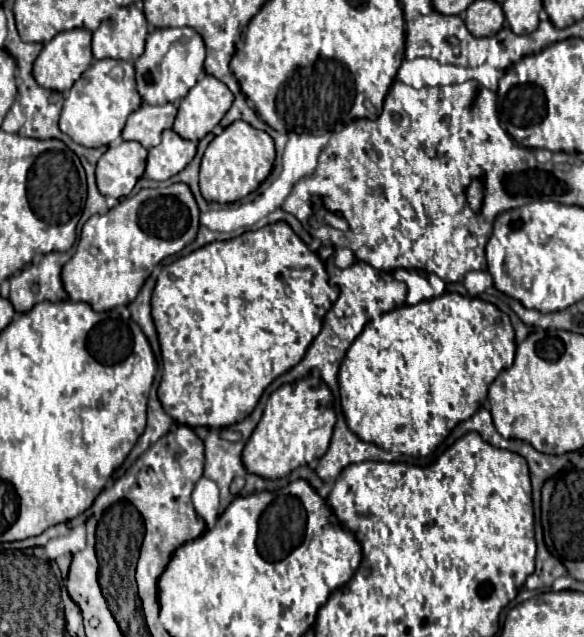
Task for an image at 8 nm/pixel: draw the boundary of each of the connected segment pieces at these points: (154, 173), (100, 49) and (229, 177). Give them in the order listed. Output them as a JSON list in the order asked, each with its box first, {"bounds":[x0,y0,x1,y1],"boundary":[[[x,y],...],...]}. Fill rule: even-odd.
[{"bounds":[146,130,196,180],"boundary":[[[174,130],[162,132],[162,142],[148,150],[146,176],[152,180],[168,180],[184,170],[196,156],[196,142],[180,138]]]},{"bounds":[92,4,148,62],"boundary":[[[134,4],[116,8],[92,34],[94,58],[116,58],[134,62],[144,52],[148,22]]]},{"bounds":[200,120,274,202],"boundary":[[[244,120],[232,122],[220,136],[216,136],[202,158],[200,166],[200,190],[206,200],[212,202],[236,202],[254,192],[270,174],[274,164],[274,140],[264,130],[250,126]]]}]

